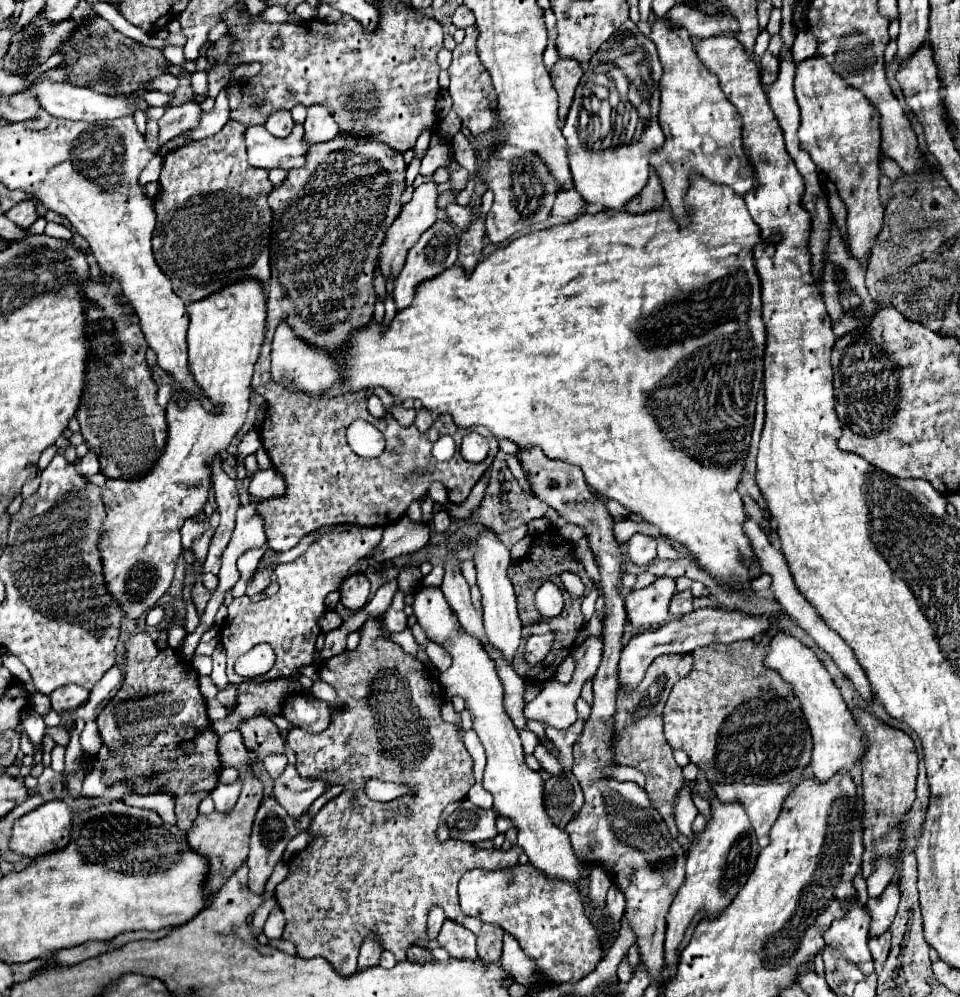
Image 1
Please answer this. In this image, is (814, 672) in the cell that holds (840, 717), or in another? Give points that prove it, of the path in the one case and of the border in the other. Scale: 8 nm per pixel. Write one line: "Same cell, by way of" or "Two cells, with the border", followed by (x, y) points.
Same cell, by way of (825, 695)

